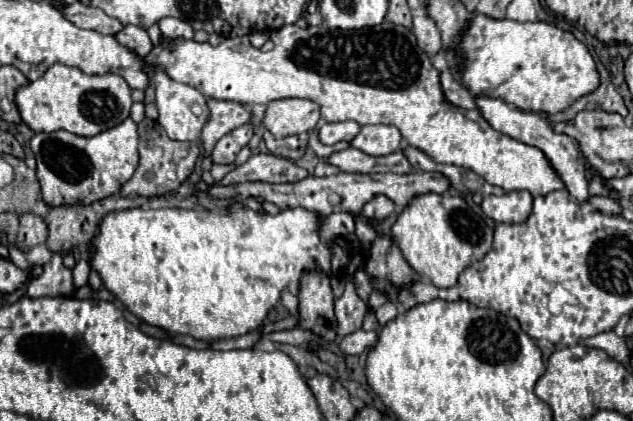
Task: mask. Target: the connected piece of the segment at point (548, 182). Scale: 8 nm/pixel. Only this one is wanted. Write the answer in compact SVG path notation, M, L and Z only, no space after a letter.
M382 22L374 28L362 30L332 30L328 26L308 26L306 30L296 24L282 26L272 32L274 48L262 52L250 44L246 36L226 38L218 46L194 40L172 40L172 46L154 46L146 62L162 66L170 78L200 90L206 98L234 100L240 104L268 104L280 98L308 98L322 110L322 118L328 122L354 120L364 124L390 124L396 126L402 138L442 164L456 164L474 170L492 186L510 190L528 190L532 196L546 196L554 190L564 190L564 182L550 166L542 150L518 142L510 136L496 132L482 116L480 110L464 110L444 100L438 70L432 66L428 54L416 44L416 36L398 24Z

